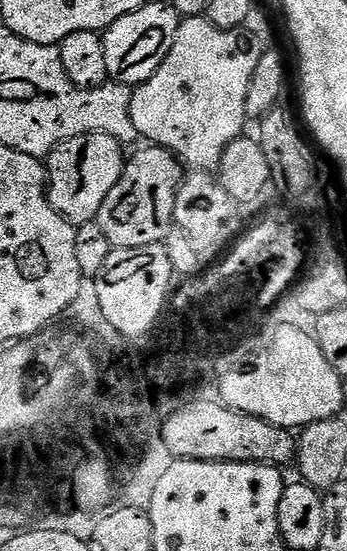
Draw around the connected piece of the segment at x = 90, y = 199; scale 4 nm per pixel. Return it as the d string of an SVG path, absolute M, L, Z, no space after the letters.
M85 133L55 145L50 156L44 161L46 166L46 197L50 200L51 207L61 217L69 219L71 225L75 227L95 220L100 207L104 207L104 199L108 199L112 187L116 187L116 183L122 174L124 164L122 149L124 149L123 142L118 141L112 135L104 135L103 133Z

